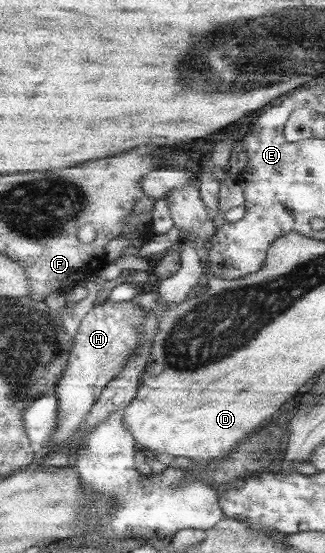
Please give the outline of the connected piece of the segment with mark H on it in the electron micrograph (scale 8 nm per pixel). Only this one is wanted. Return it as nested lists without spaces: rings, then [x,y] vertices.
[[[104,301],[95,306],[85,316],[78,332],[74,335],[73,350],[69,356],[69,364],[62,381],[54,391],[59,400],[58,428],[54,433],[54,450],[61,441],[70,441],[82,421],[90,413],[98,401],[104,387],[110,384],[139,353],[142,337],[138,329],[146,320],[149,312],[132,301],[121,303]]]

